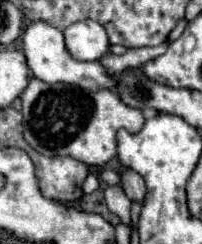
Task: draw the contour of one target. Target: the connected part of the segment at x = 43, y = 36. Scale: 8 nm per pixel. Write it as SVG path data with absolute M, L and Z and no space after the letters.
M37 20L31 22L25 32L23 32L23 52L27 58L27 64L33 72L33 76L37 80L49 82L49 84L77 84L81 88L89 88L89 90L99 90L99 88L113 88L115 82L113 78L107 76L105 68L99 62L79 62L75 58L71 58L71 54L65 48L65 40L63 40L63 32L57 30L55 26Z

